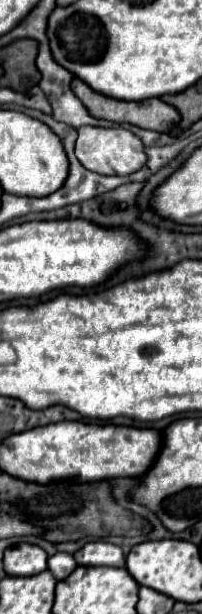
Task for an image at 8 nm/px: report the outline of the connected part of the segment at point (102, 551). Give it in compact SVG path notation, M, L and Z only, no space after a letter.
M91 541L81 547L75 555L79 565L111 565L111 567L125 567L125 555L121 547L107 543L107 541Z

